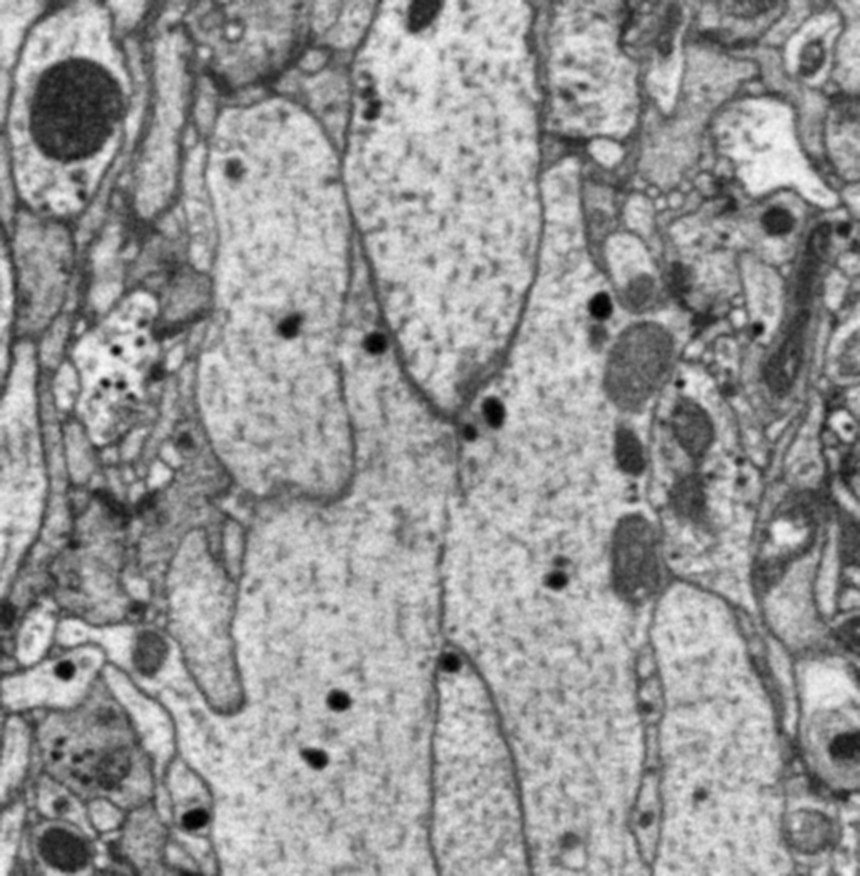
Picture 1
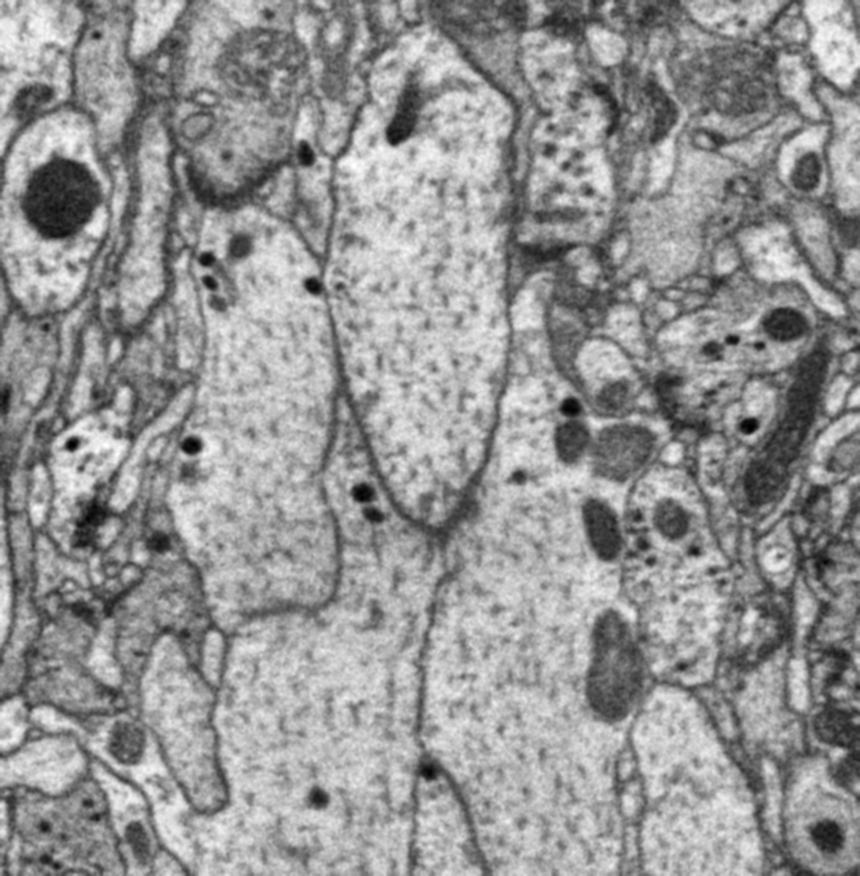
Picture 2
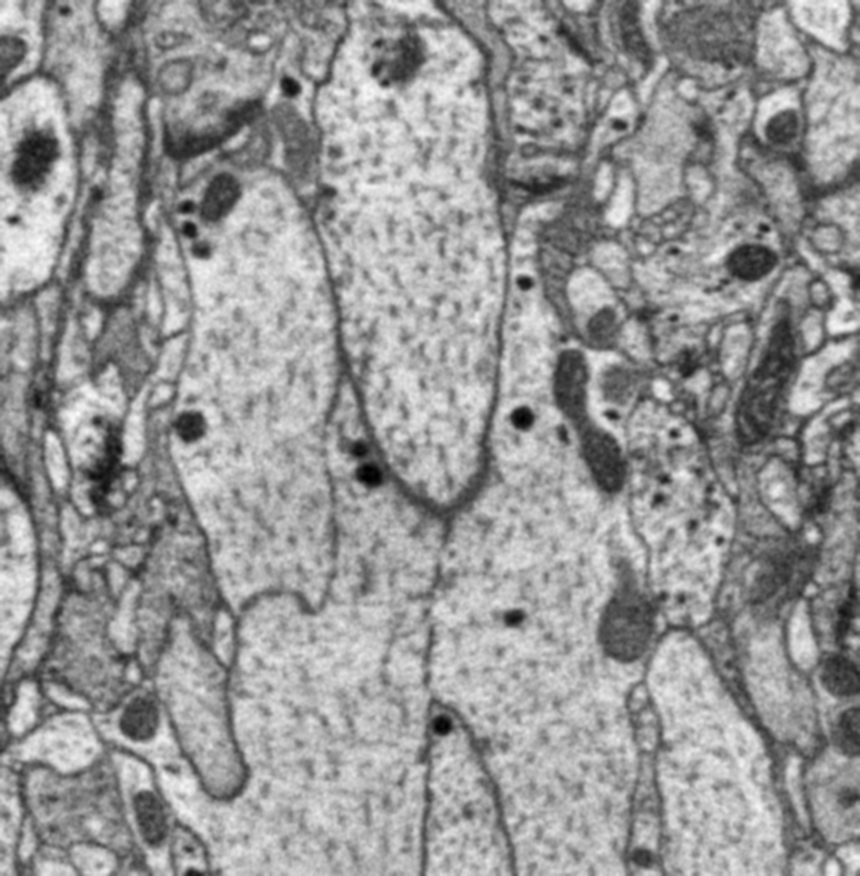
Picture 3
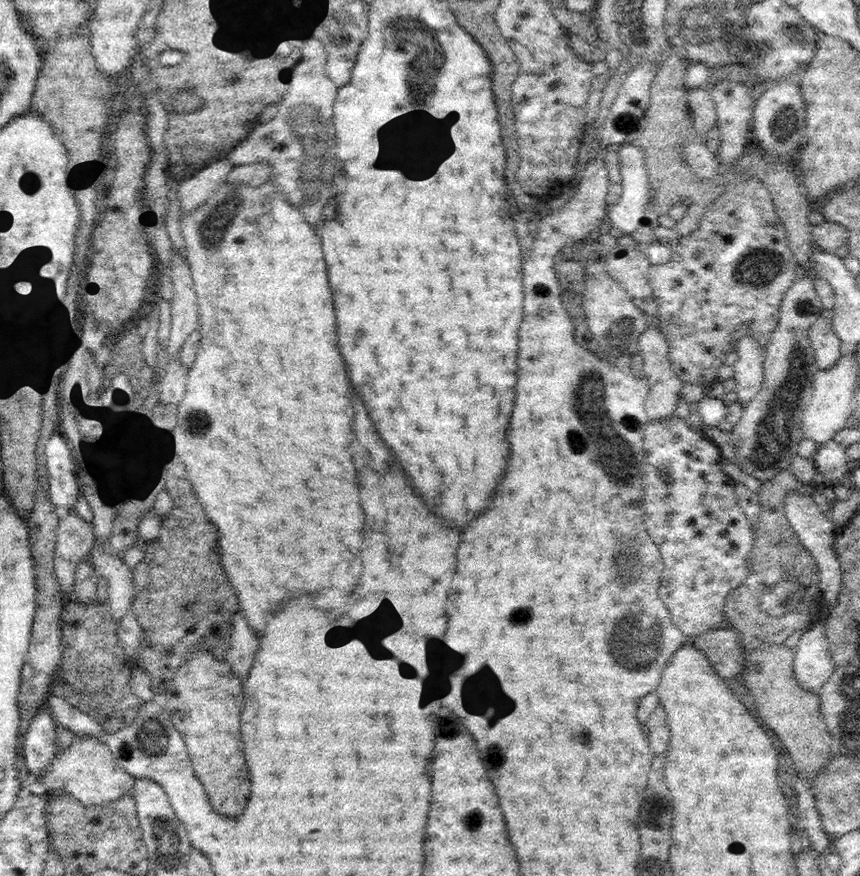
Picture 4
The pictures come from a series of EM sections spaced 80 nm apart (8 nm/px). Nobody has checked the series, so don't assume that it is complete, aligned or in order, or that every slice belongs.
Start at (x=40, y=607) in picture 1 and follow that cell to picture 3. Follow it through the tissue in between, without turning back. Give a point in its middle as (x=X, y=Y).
(x=23, y=716)

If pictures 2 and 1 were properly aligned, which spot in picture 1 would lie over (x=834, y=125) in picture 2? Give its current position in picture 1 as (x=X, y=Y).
(x=838, y=22)

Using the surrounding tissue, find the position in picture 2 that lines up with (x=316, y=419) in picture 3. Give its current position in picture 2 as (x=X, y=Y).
(x=319, y=465)

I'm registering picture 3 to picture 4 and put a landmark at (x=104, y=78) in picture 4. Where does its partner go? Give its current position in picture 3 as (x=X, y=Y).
(x=107, y=55)

